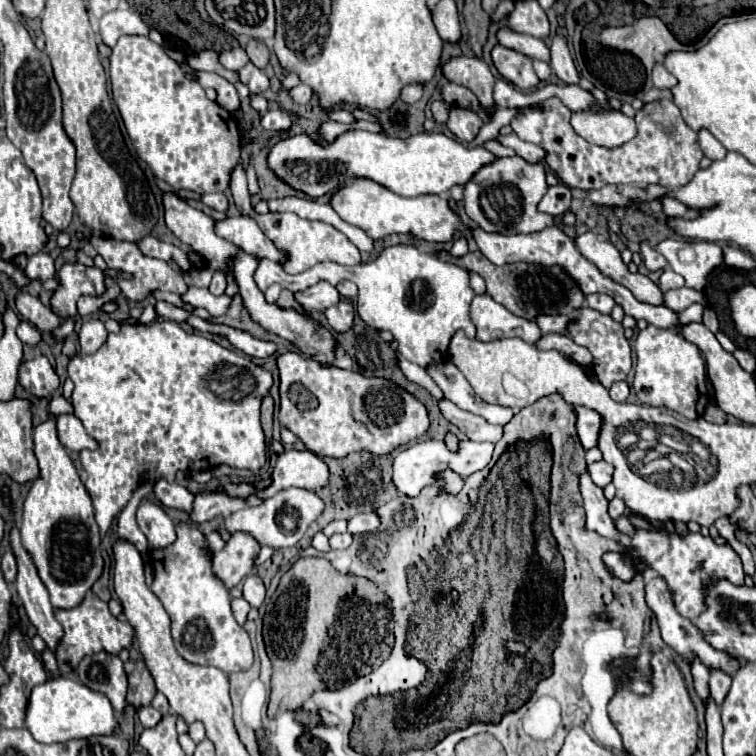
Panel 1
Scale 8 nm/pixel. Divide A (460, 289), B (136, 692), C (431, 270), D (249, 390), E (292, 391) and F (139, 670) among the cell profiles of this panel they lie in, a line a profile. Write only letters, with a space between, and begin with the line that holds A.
A C
B F
D
E

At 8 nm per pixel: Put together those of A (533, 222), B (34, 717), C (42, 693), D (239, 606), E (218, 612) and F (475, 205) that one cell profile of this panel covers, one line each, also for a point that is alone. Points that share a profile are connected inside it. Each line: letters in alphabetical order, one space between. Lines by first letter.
A F
B C
D
E

